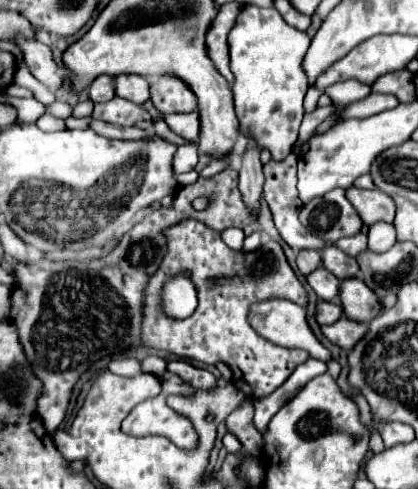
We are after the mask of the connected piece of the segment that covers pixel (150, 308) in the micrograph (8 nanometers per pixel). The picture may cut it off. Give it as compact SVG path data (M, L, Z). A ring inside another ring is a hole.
M194 219L166 229L164 235L168 241L168 253L146 287L146 301L142 309L142 337L146 345L206 365L224 361L234 373L236 389L250 399L274 393L292 375L292 371L310 357L302 349L284 349L270 343L248 323L250 305L256 301L288 299L304 307L308 303L308 293L288 265L280 243L266 239L256 251L234 251L220 239L220 233ZM180 273L190 273L190 279L198 291L198 307L188 319L170 319L160 309L162 287L168 277Z

